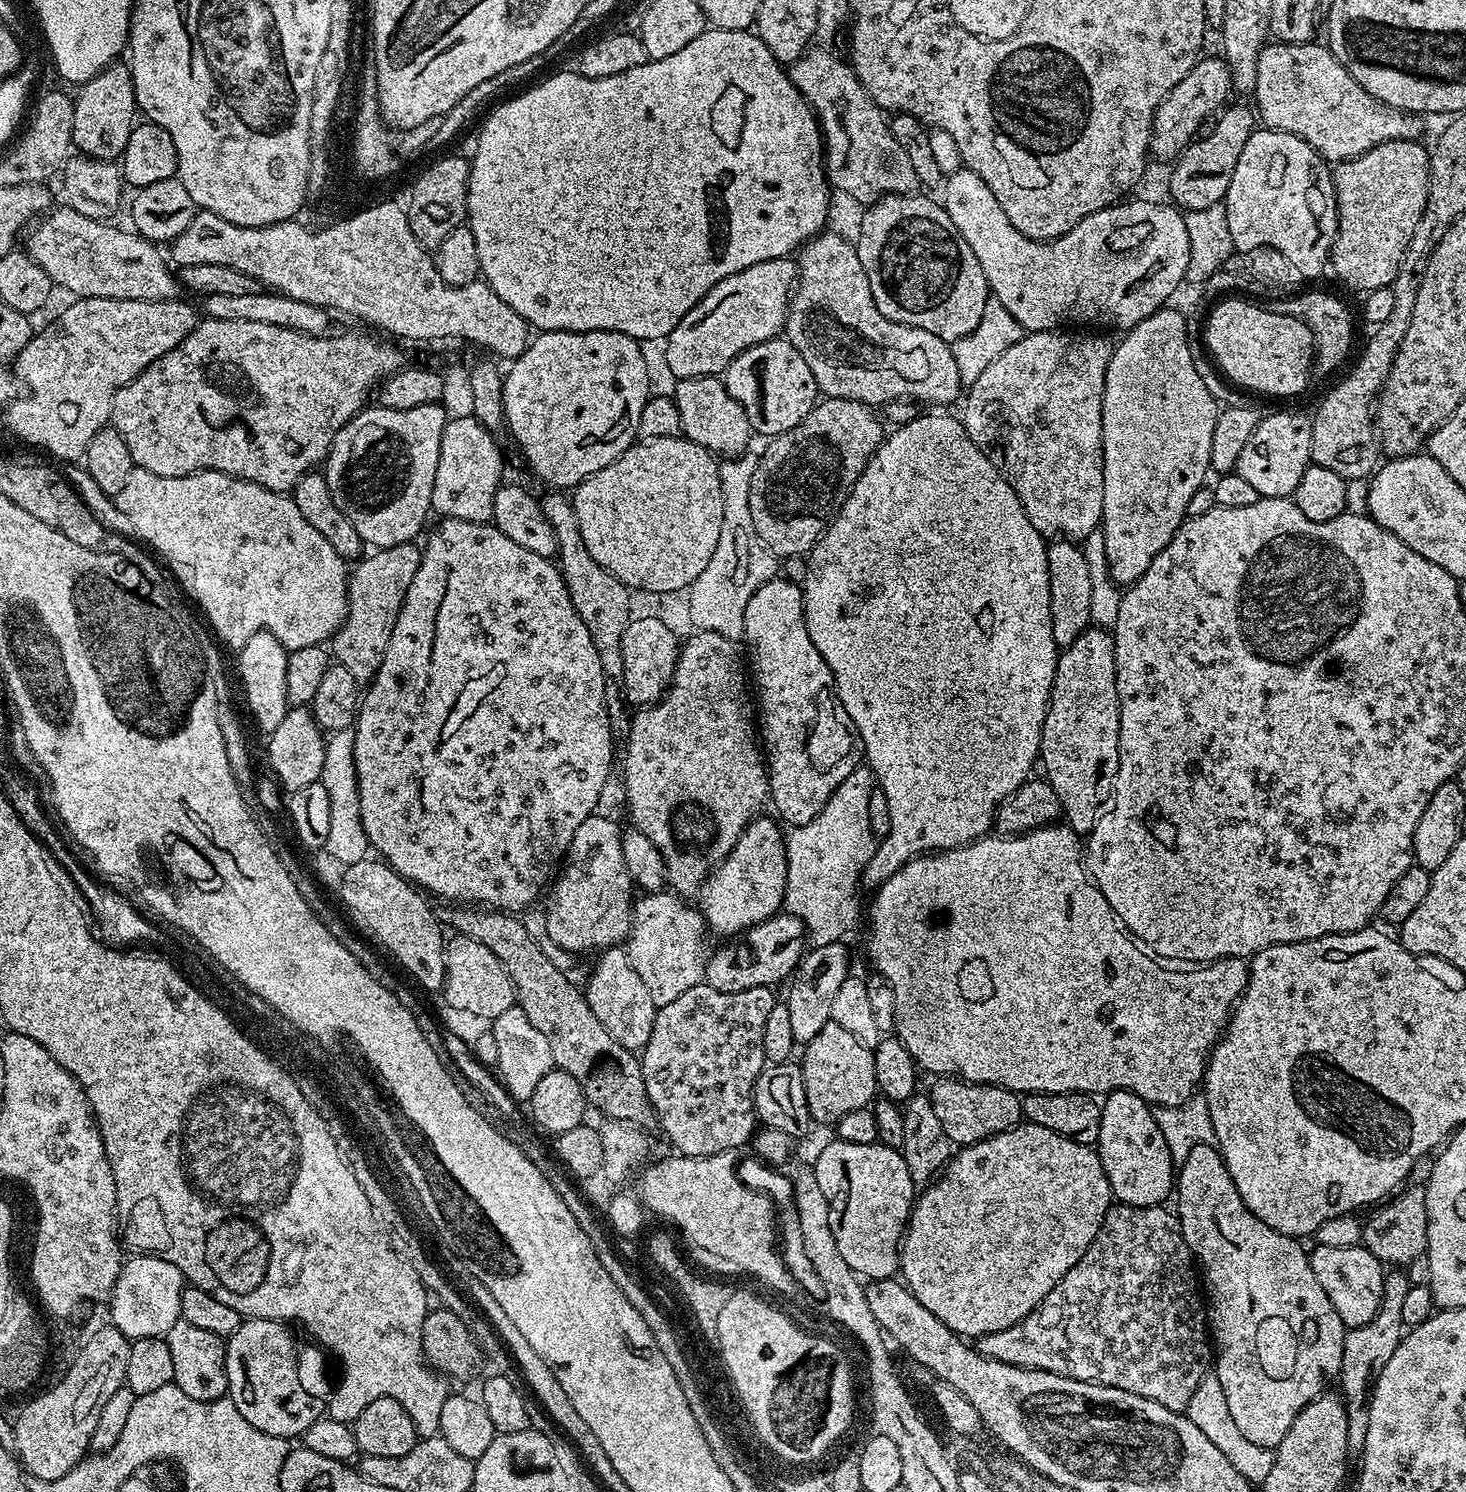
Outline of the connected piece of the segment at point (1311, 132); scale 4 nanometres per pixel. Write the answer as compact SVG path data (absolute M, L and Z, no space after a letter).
M1265 43L1258 54L1255 111L1265 128L1301 136L1329 162L1343 162L1391 140L1420 140L1424 124L1415 112L1401 112L1374 98L1323 43Z

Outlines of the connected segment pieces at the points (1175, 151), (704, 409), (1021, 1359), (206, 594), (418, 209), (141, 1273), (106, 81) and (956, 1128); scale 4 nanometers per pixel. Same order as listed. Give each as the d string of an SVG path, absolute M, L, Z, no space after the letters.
M1219 55L1207 56L1197 60L1190 74L1186 74L1186 78L1182 78L1182 82L1178 82L1174 90L1170 90L1170 94L1166 94L1164 101L1156 107L1150 139L1150 152L1153 157L1156 155L1160 160L1175 161L1192 143L1200 124L1225 107L1229 99L1227 96L1232 92L1232 75L1228 63Z
M699 376L689 380L676 380L674 386L674 399L680 411L680 431L684 439L694 441L720 458L739 457L743 453L740 451L747 446L748 439L753 439L754 433L742 406L738 406L738 402L734 402L734 398L730 398L724 388L723 379Z
M1113 1203L1104 1216L1104 1221L1094 1238L1094 1242L1090 1242L1086 1254L1082 1254L1082 1258L1074 1266L1074 1270L1070 1270L1060 1279L1058 1286L1054 1286L1054 1290L1050 1290L1050 1294L1046 1294L1043 1302L1021 1324L1015 1324L1006 1330L998 1330L994 1334L979 1337L979 1352L983 1356L989 1356L1019 1368L1041 1368L1047 1372L1053 1372L1059 1376L1074 1378L1082 1382L1114 1386L1118 1390L1130 1390L1142 1398L1150 1398L1150 1402L1158 1402L1158 1406L1166 1406L1166 1410L1184 1412L1190 1398L1194 1398L1194 1390L1198 1390L1198 1382L1202 1382L1202 1378L1209 1375L1214 1348L1210 1343L1210 1325L1206 1315L1206 1300L1202 1295L1201 1285L1198 1283L1197 1269L1196 1272L1192 1269L1192 1264L1194 1265L1193 1254L1186 1246L1184 1236L1180 1232L1180 1222L1175 1211L1168 1209L1167 1212L1166 1209L1167 1207L1164 1206L1135 1208L1129 1204Z
M133 466L125 486L114 497L114 503L116 503L117 510L128 519L129 526L136 531L135 539L137 541L145 540L168 563L169 570L176 575L176 580L184 587L185 594L204 611L205 618L212 623L217 638L222 643L229 644L232 650L240 649L250 637L265 630L272 634L285 650L315 644L323 645L325 642L331 641L333 634L339 630L345 614L348 613L349 565L330 546L330 542L326 542L326 538L322 538L322 534L318 534L318 530L314 530L314 526L310 526L310 522L306 522L306 518L302 518L302 510L298 510L291 495L266 490L254 482L239 480L236 476L221 472L201 470L178 478L166 478L158 474L150 474L150 470L142 470Z
M444 156L436 160L412 184L406 211L410 230L424 248L435 250L455 228L461 227L466 216L466 189L469 161L460 156Z
M132 1254L121 1263L120 1273L112 1287L110 1305L112 1304L111 1327L128 1337L129 1341L138 1338L167 1337L170 1326L180 1320L182 1294L186 1287L184 1276L174 1266L157 1256Z
M113 62L99 72L94 78L90 78L85 84L79 85L74 96L74 130L72 142L77 153L85 156L93 156L95 160L119 161L126 150L126 142L130 142L132 129L138 123L138 109L136 95L134 94L134 82L132 81L132 69L127 63Z
M940 1078L935 1081L930 1099L934 1112L942 1122L942 1130L949 1137L953 1145L963 1146L965 1144L976 1144L979 1140L989 1140L1000 1132L1015 1128L1021 1123L1024 1115L1024 1105L1021 1097L1008 1088L999 1088L993 1084L970 1084L967 1080L955 1078Z

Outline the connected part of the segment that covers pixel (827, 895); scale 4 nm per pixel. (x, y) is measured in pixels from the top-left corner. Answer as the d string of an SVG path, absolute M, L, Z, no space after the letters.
M857 766L854 770L850 770L850 774L846 774L846 779L843 780L842 786L838 786L838 790L834 790L834 794L830 794L830 798L826 802L826 806L822 806L822 810L818 814L814 814L814 818L810 818L810 822L805 824L793 824L783 833L782 843L786 850L786 858L788 859L788 869L786 870L786 890L784 891L783 907L790 914L794 914L804 923L804 931L806 940L812 946L824 946L826 943L834 943L843 941L847 932L852 932L856 928L856 923L861 923L862 908L856 905L856 883L860 880L860 871L871 862L876 856L876 844L878 837L874 834L872 823L870 822L870 794L874 787L874 777L872 769L867 766Z

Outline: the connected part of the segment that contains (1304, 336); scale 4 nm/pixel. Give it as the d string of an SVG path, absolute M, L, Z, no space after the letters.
M1224 298L1211 305L1212 313L1204 324L1206 352L1215 367L1233 385L1249 393L1261 392L1264 396L1298 395L1307 386L1308 379L1314 376L1312 331L1298 318L1287 316L1283 310L1271 312L1248 300L1228 299L1232 298Z

